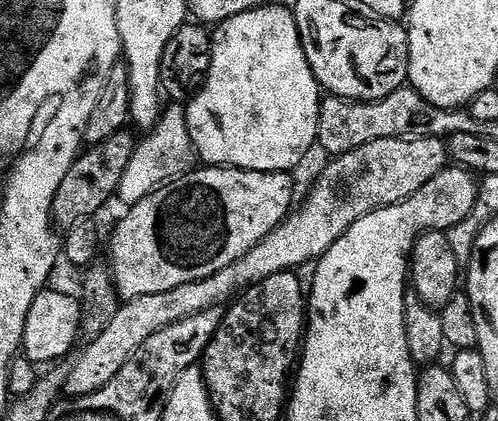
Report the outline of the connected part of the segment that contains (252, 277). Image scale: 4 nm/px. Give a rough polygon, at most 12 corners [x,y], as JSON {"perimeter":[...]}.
{"perimeter":[[441,139],[333,157],[304,207],[214,276],[127,299],[71,365],[101,390],[154,332],[315,263],[362,216],[414,196]]}

